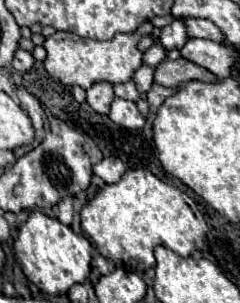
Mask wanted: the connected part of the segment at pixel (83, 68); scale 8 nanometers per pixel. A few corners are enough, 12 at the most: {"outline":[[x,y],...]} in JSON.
{"outline":[[154,26],[112,40],[54,32],[44,68],[66,86],[128,82],[136,44]]}

